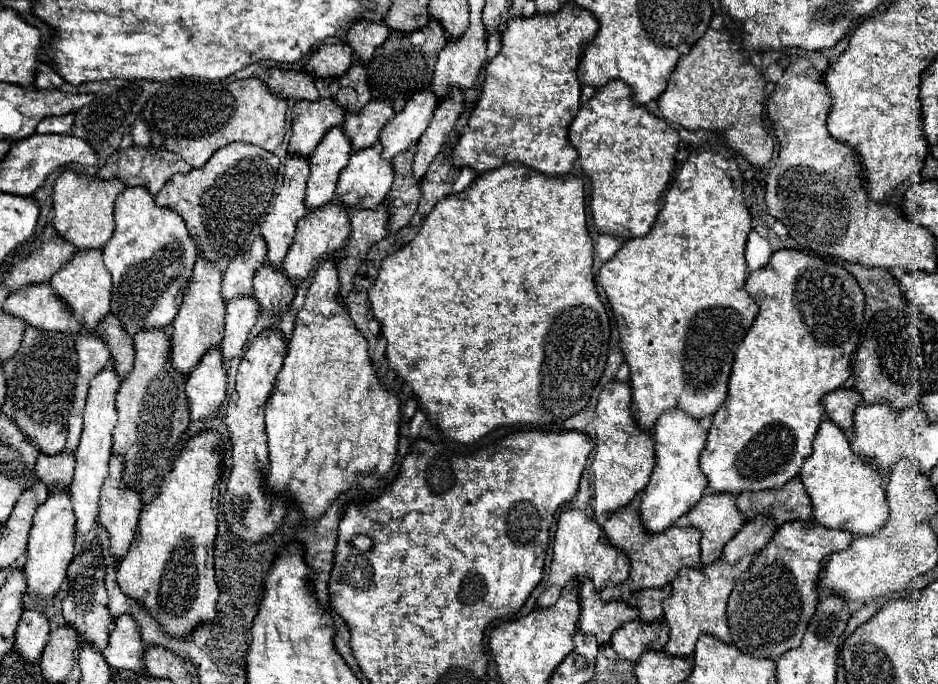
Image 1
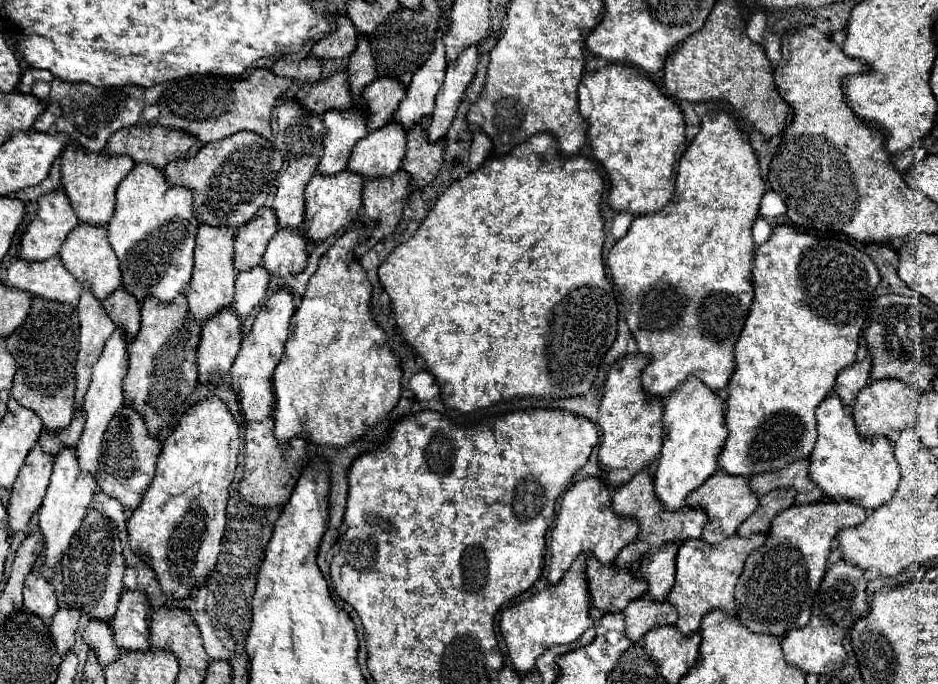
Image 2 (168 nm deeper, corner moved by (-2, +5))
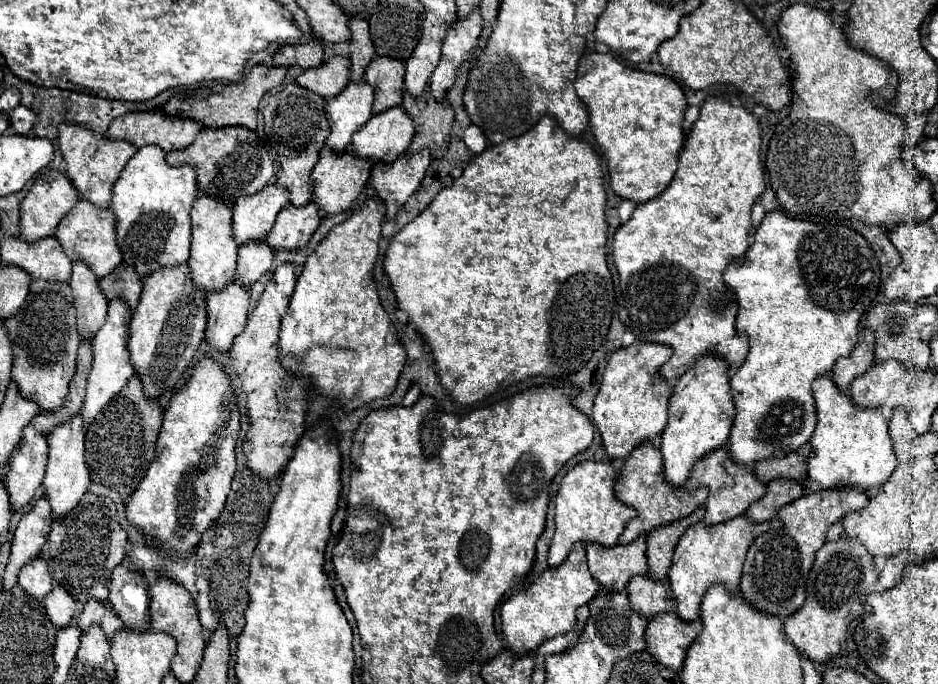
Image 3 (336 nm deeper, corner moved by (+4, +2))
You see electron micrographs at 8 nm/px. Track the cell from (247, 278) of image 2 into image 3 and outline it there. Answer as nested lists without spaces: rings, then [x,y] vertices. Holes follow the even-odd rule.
[[[250,242],[238,252],[238,278],[234,280],[240,286],[252,286],[262,274],[272,268],[274,254],[264,242]]]

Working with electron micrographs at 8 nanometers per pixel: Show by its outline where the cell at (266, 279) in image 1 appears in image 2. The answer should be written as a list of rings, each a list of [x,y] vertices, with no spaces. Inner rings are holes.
[[[296,227],[296,231],[278,231],[264,253],[264,267],[272,275],[296,275],[306,267],[308,259],[308,239],[304,239],[304,231]]]

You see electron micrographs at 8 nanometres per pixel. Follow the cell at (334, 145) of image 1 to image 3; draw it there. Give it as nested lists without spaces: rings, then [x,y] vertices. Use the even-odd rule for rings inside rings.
[[[350,82],[336,98],[326,102],[330,136],[326,146],[334,152],[346,152],[352,134],[372,118],[374,90],[366,82]]]

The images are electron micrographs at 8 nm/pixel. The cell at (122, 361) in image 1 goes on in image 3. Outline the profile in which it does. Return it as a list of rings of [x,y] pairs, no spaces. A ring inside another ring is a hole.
[[[120,264],[112,274],[102,278],[102,282],[98,284],[108,300],[122,298],[130,306],[130,310],[136,310],[134,306],[138,306],[138,298],[142,292],[142,280],[138,278],[138,274],[134,274],[132,266]]]

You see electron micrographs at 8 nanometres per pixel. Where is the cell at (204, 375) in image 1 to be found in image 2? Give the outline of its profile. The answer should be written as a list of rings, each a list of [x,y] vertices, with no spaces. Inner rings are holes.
[[[226,307],[204,323],[198,345],[198,373],[202,383],[230,371],[242,343],[242,327],[242,319],[232,307]]]

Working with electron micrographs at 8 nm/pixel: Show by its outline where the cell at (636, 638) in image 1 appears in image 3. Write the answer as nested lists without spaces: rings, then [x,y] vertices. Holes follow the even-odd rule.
[[[648,576],[630,580],[628,600],[630,608],[648,620],[664,612],[674,614],[674,600],[670,598],[670,586],[666,586],[664,582],[650,582]]]

